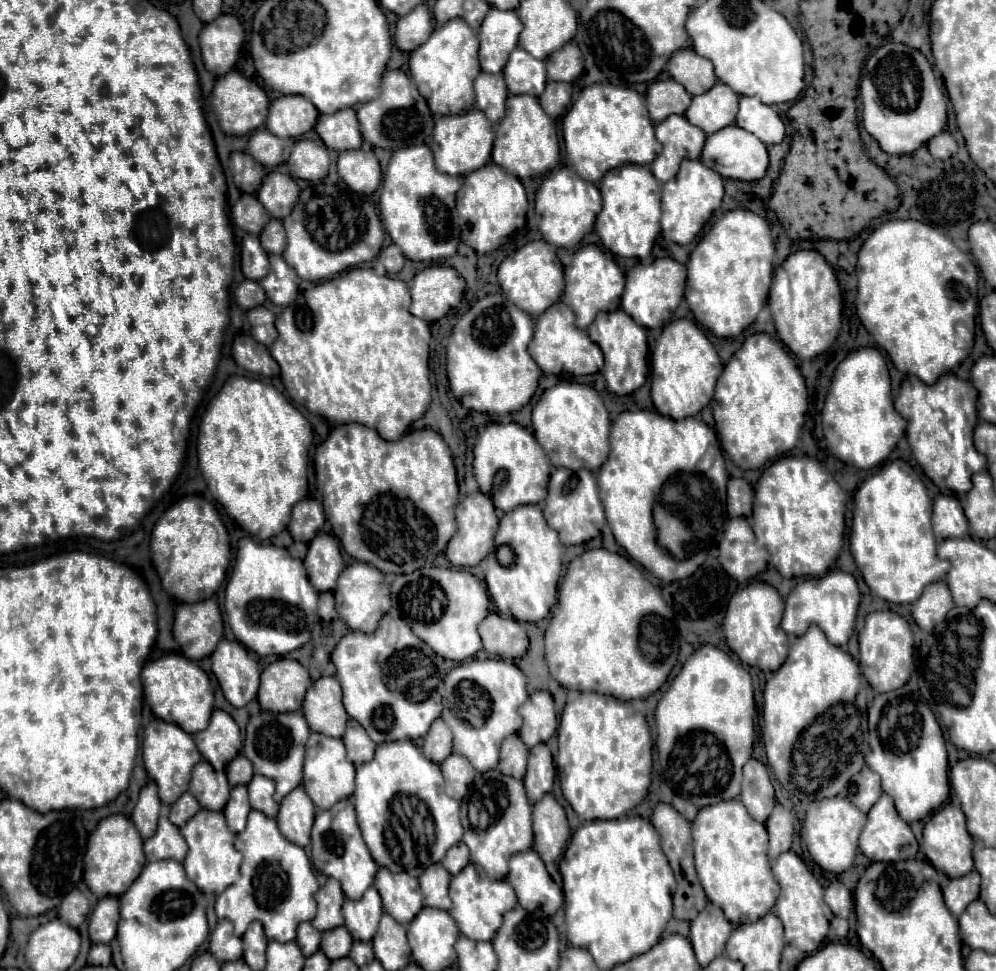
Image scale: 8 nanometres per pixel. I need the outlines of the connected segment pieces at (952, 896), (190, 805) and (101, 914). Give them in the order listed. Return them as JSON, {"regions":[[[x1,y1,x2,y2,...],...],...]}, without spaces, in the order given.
{"regions":[[[977,871,951,879,943,887,943,899,955,917,959,917,963,913,963,907,967,907,967,903,975,901,977,897,979,897,979,873]],[[185,791,173,805,169,805,167,807,167,817,169,817,169,821,173,823,173,825,177,825,177,827,181,827,187,819,191,819,191,815,195,815,195,811,199,811,201,809,201,805,195,801,195,797,189,793,189,791]],[[109,895,99,899,97,907,89,917,89,937,93,943,109,943,115,937,119,923,119,899]]]}

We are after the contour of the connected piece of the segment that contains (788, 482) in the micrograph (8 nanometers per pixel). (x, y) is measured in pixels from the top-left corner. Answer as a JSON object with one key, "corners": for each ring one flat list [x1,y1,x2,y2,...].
{"corners":[[784,456,771,463,755,487,755,503,748,521,755,533,759,547,765,547,771,555,771,565,783,577,799,575,825,575,835,563,845,531,845,495,837,481,825,471,824,465,809,456]]}

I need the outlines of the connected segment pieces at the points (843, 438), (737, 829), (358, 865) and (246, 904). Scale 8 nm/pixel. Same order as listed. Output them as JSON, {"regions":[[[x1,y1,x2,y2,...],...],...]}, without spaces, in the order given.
{"regions":[[[875,347,857,349,837,365,821,417,827,447,837,459,857,469,873,469,889,457,905,433,905,419,893,407,887,363]],[[731,799,699,809,691,831,695,869,709,901,721,907,733,925,755,923,769,913,779,895,779,885,769,867,765,825,751,819,739,799]],[[341,799,331,809,317,811,315,823,311,829,311,861,321,875,333,877,341,883,347,899,361,899,367,887,373,885,377,863,373,861,361,837,351,799]],[[255,809,247,817,245,831,235,833,233,845,243,857,239,865,239,881,217,897,217,917,231,919,237,937,243,935,249,923,259,921,269,939,293,941,299,923,311,921,315,917,313,893,319,889,319,883,307,853,303,847,283,839,273,817,267,817]]]}

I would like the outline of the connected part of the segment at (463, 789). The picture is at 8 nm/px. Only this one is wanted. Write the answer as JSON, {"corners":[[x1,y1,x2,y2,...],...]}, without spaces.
{"corners":[[453,753,441,763,441,771,443,771,443,777,445,777,447,795,461,801,463,795,467,793,469,785,473,783,475,769,471,767,471,763,467,763,467,759,463,755]]}

